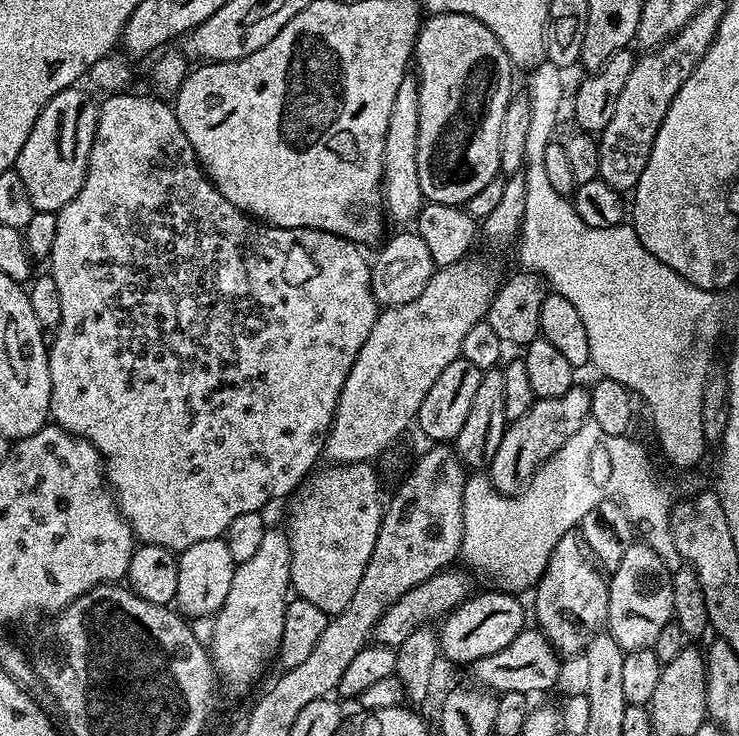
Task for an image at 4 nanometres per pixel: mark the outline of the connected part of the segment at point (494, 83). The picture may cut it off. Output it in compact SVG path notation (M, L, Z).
M432 14L421 23L414 53L414 72L420 81L418 106L418 182L425 201L462 206L500 171L502 117L512 101L514 65L504 47L482 22L466 14Z

